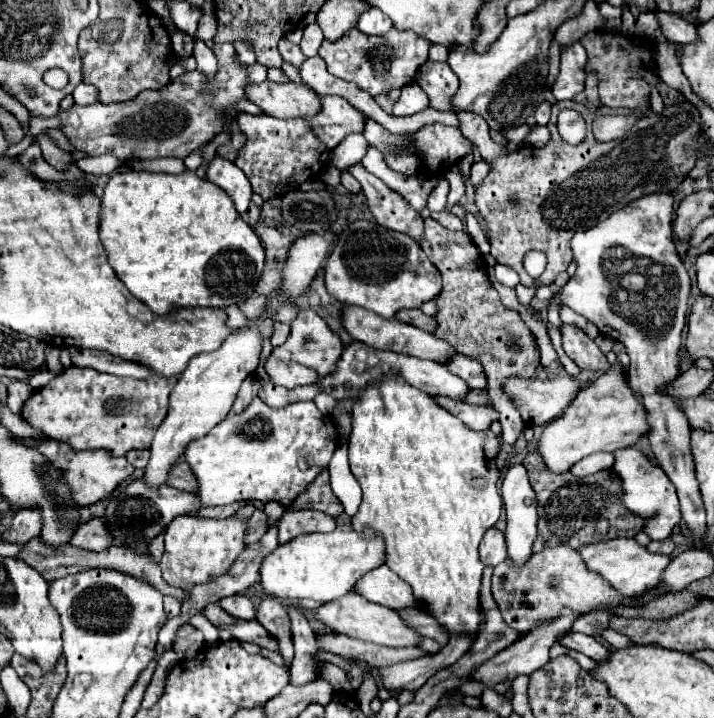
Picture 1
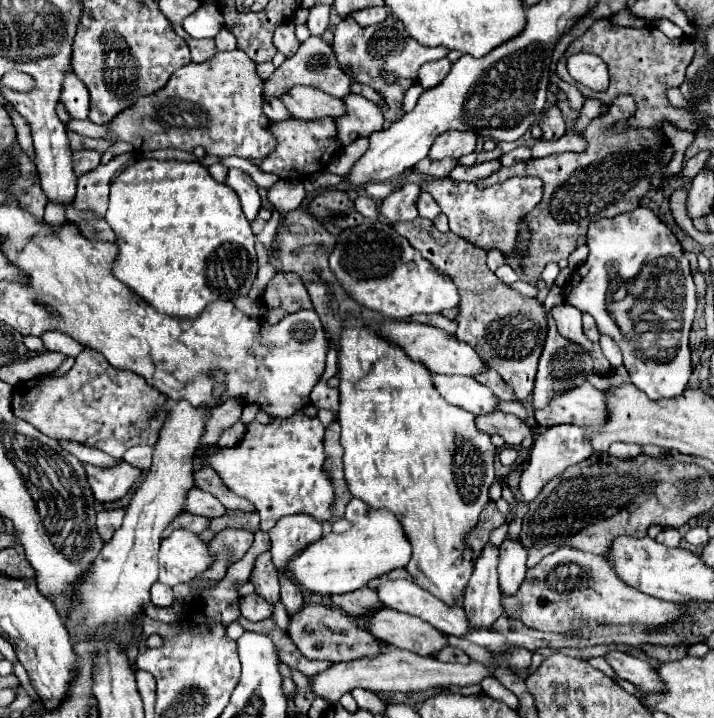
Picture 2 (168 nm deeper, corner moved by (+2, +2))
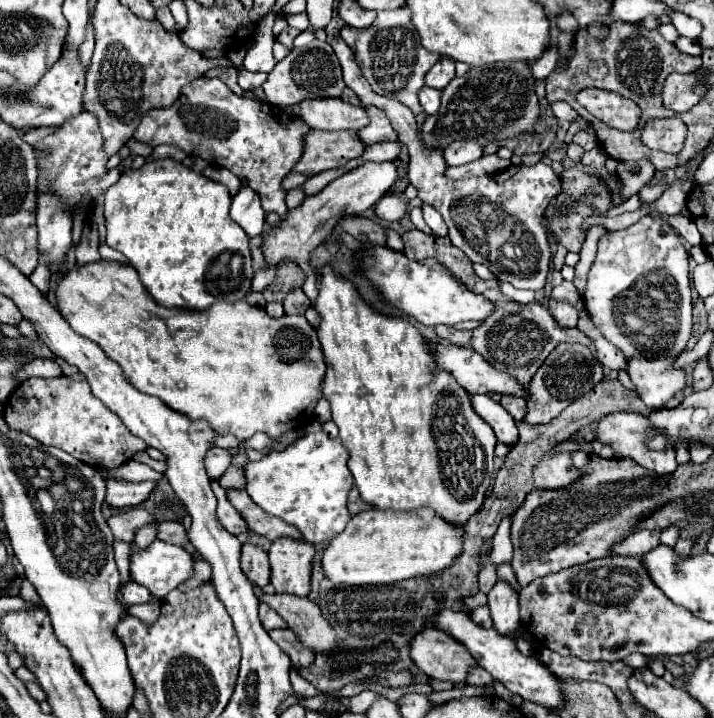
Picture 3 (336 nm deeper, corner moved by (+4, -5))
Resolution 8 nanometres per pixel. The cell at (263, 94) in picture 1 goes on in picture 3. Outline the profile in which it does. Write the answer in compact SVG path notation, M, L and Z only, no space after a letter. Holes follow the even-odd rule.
M304 99L298 105L300 105L300 117L310 129L358 131L368 123L364 105L354 107L344 103L342 99Z

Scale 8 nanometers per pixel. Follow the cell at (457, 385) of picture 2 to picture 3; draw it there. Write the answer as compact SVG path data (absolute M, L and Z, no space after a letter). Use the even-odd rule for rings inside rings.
M470 395L470 401L472 409L494 429L498 441L506 445L514 445L518 441L518 429L514 425L514 419L502 405L498 405L488 395Z

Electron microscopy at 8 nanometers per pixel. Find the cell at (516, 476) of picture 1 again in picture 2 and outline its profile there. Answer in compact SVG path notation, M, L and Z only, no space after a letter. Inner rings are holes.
M504 540L500 546L500 592L502 596L514 596L526 576L526 548L518 540Z

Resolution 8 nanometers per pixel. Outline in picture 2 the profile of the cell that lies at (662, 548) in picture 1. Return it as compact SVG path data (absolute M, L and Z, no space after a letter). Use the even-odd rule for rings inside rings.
M664 528L664 530L656 536L656 540L658 540L660 544L666 544L666 546L678 546L680 540L682 540L682 534L680 534L680 530L676 530L676 528Z

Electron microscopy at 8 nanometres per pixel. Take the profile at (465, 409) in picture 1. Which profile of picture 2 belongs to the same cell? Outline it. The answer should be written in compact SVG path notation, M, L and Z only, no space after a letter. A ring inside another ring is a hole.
M492 412L488 416L480 416L476 418L476 426L488 434L500 434L508 446L520 446L526 436L534 438L534 432L526 422L504 412Z

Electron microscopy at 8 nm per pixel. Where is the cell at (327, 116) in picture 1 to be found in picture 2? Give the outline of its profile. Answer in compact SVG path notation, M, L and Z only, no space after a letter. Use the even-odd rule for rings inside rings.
M348 94L344 102L346 114L336 118L338 138L342 144L350 144L356 138L370 136L372 132L380 132L384 128L384 114L378 104L356 94Z

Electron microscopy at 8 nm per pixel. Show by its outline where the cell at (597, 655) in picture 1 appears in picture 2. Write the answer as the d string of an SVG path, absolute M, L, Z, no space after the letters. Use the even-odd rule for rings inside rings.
M610 652L606 660L610 662L610 666L616 670L616 674L622 680L628 680L642 692L662 692L664 690L664 682L658 678L656 668L648 664L646 660L640 660L636 656L622 654L622 652Z

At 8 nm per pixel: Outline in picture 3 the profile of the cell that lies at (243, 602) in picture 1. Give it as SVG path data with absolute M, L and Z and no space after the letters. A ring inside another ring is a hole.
M260 603L260 621L262 621L262 627L266 627L266 631L286 627L282 617L278 617L278 613L270 605L266 605L266 603Z

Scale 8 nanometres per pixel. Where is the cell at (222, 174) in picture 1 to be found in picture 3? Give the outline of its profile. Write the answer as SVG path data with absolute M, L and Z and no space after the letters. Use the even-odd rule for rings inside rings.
M242 185L232 197L230 215L248 233L248 237L256 237L264 231L266 211L260 205L258 193L252 191L248 185Z

